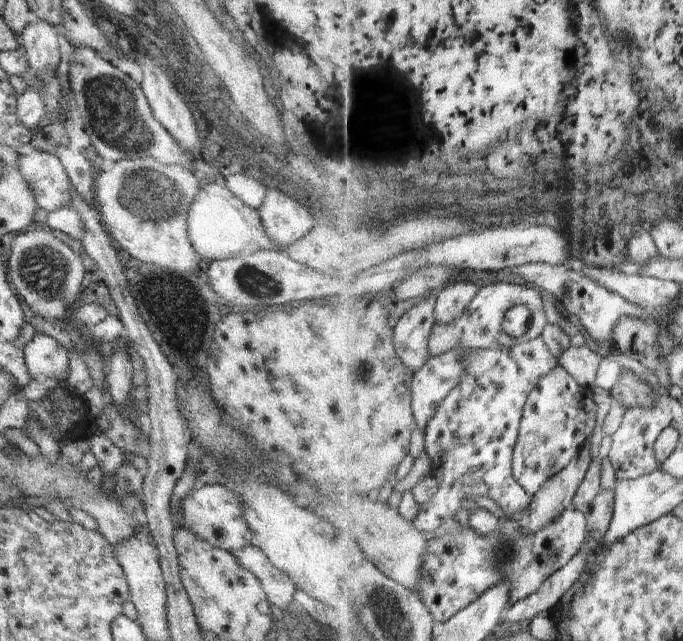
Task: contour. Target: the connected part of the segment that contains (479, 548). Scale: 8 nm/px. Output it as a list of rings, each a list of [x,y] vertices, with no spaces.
[[[574,507],[566,509],[551,525],[541,528],[539,531],[525,533],[523,530],[519,517],[512,518],[504,515],[499,519],[499,527],[487,535],[480,534],[472,527],[461,527],[445,533],[444,536],[432,538],[431,547],[427,548],[427,562],[423,566],[423,583],[420,583],[419,593],[432,611],[436,622],[445,623],[454,618],[491,588],[506,580],[511,583],[510,600],[512,604],[534,595],[544,586],[547,579],[550,579],[561,568],[566,567],[583,550],[583,544],[589,535],[586,514]]]

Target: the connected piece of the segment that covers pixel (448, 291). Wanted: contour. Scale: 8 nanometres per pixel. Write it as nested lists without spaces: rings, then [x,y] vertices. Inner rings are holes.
[[[474,282],[448,283],[439,294],[435,315],[438,323],[454,323],[470,307],[482,288]]]

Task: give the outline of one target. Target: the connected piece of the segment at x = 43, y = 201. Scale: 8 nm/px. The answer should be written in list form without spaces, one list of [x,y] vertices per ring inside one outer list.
[[[42,151],[23,154],[18,164],[40,208],[52,212],[71,204],[69,176],[56,155]]]

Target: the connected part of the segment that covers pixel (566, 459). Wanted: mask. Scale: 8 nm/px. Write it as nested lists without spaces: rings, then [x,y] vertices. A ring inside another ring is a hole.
[[[561,364],[532,391],[524,409],[519,443],[515,448],[514,472],[516,480],[533,497],[579,455],[594,434],[598,406],[592,401],[593,396],[594,393],[582,386]]]

